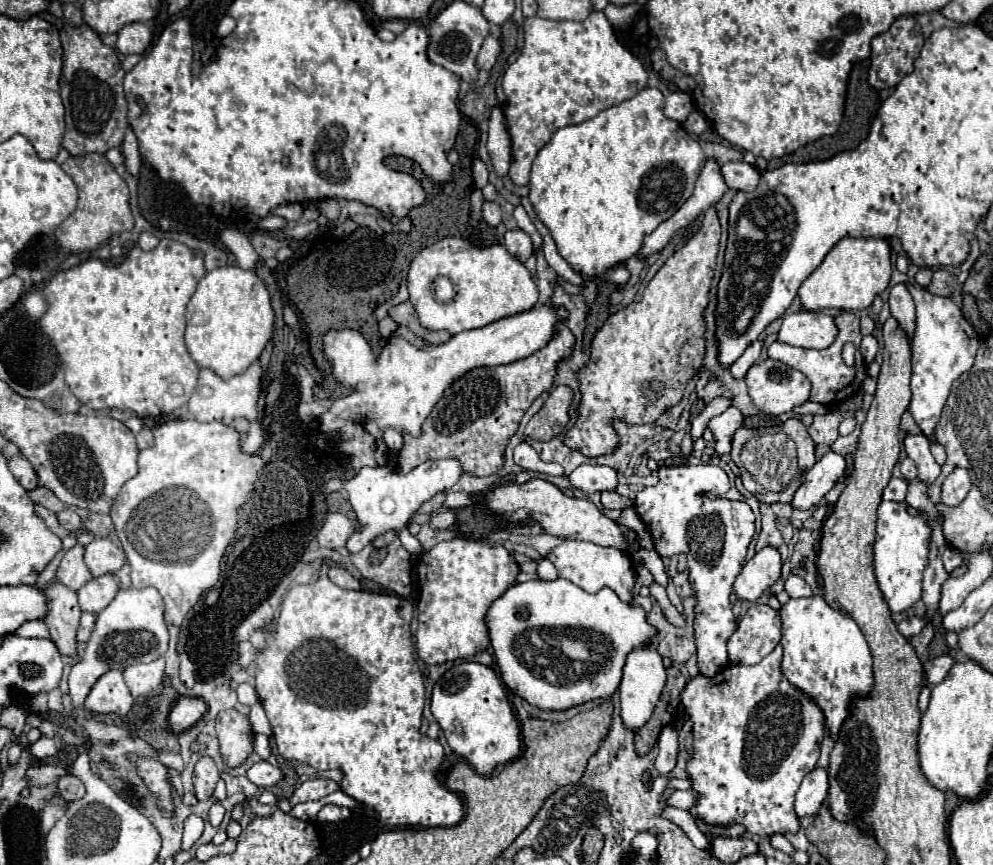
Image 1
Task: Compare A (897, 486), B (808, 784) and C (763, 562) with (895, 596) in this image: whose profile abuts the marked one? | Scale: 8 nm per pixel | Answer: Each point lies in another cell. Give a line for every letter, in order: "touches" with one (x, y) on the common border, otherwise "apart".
A: touches (893, 500)
B: apart
C: apart

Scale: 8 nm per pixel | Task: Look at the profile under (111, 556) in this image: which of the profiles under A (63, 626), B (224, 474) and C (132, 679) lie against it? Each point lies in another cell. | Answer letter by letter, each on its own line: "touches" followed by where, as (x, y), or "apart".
A: apart
B: touches (121, 548)
C: apart

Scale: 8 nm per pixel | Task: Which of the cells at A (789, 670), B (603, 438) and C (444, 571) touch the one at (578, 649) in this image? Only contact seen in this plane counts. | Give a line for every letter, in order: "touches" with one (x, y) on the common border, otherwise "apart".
A: apart
B: apart
C: touches (486, 610)

